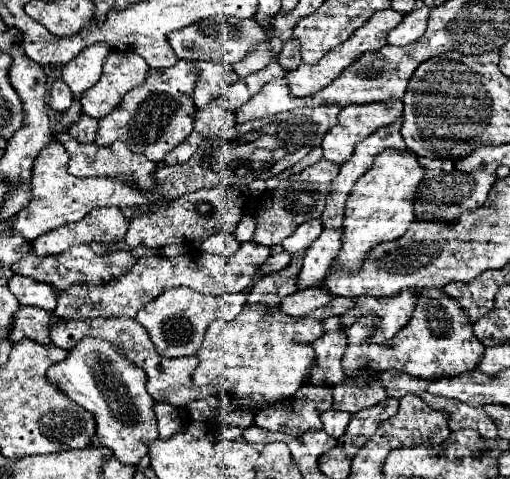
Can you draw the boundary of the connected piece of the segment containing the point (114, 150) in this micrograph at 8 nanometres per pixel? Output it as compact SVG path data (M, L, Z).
M61 131L55 135L63 147L69 153L69 167L67 173L71 175L79 175L79 177L89 177L89 175L113 175L113 177L121 177L121 179L129 179L135 187L143 187L143 191L149 191L155 185L153 179L153 171L155 165L151 161L147 161L147 157L143 157L141 153L133 153L123 141L115 141L107 147L95 145L95 143L79 143L75 137L69 135L69 131Z

